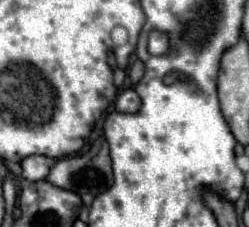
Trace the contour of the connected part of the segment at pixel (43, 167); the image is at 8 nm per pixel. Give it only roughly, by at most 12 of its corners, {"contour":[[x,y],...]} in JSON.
{"contour":[[26,156],[22,176],[30,182],[44,180],[56,160]]}

